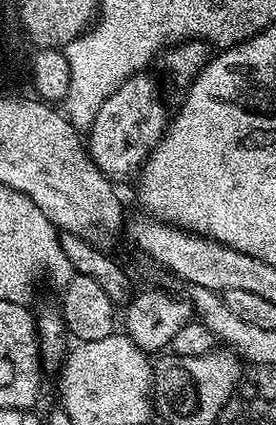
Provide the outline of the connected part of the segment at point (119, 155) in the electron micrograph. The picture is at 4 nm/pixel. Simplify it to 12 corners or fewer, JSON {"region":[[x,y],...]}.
{"region":[[148,74],[102,102],[88,154],[113,182],[135,177],[168,112]]}

